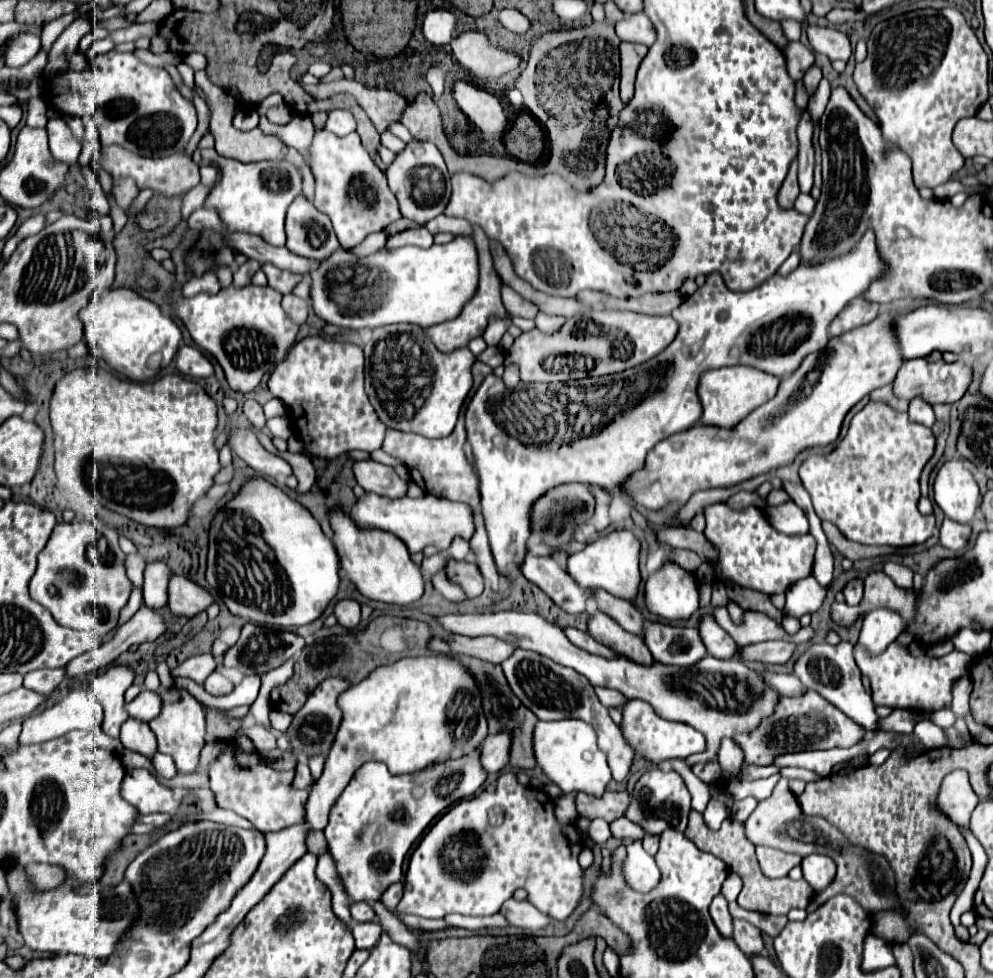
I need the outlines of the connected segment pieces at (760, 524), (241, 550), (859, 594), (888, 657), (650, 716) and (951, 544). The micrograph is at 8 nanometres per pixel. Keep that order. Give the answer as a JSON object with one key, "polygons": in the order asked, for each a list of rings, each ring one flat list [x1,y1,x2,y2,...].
{"polygons":[[[709,504,705,506,705,520,705,538,719,550,711,564,717,582,729,582,773,596,787,592,795,582,811,574,815,554,815,538,811,534,785,536,777,532,763,510,755,506,731,510,727,504]],[[251,478,243,488,241,492,237,494,237,498,233,498,225,508,221,508,211,524,211,530,209,530,209,558,207,558,207,582,211,584,211,588,217,590,217,594,221,596,221,600,225,602,225,606,229,608,231,614,247,620,247,622,255,622,255,624,261,624,261,626,277,626,277,628,283,628,283,630,289,630,289,628,295,628,295,626,305,626,305,624,311,624,315,622,317,618,323,616,323,612,327,610,327,606,337,598,337,592,339,592,339,556,337,556,337,550,333,546,333,542,323,534,321,526,317,524,317,520,295,500,291,500,285,492,281,492,279,488,275,488,273,484,269,484,267,480,263,478]],[[853,580,843,588,845,594,845,602,849,606,859,606,859,602,863,600,863,582,861,580]],[[891,642,881,654,871,654,863,646,855,646,855,662,859,670,871,680,871,692,877,706,903,708,911,712,933,712,951,706,951,690,957,678,961,678,969,666,971,656,953,650,947,656,931,658,931,656,913,656,907,644]],[[629,700,623,708,623,726,621,732,625,740,631,744,635,754,647,756,651,762,661,762,669,758,687,758,689,754,703,752,707,748,707,740,703,734,699,734,695,728,681,724,681,722,669,722,655,714,653,706,647,706,643,700]],[[949,518,943,520,941,524,941,530,939,530,939,544,953,550,953,552,959,552,967,546,971,538,971,526,967,524,959,524,959,522,953,522]]]}

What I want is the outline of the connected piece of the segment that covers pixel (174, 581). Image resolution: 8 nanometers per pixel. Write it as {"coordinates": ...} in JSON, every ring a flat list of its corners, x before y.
{"coordinates":[[173,576,169,582,169,610,177,616,187,616,193,618,199,612,205,612,211,604,215,604,215,598,191,582,185,576]]}

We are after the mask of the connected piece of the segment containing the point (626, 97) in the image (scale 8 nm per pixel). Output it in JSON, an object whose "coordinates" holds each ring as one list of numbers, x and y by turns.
{"coordinates":[[621,44,621,100,627,104,635,94,635,74,639,70,639,62,647,56,647,46,643,44]]}

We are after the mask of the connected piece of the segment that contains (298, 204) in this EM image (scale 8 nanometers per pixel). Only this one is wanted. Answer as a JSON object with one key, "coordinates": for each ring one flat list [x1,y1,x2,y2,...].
{"coordinates":[[299,196,287,212,287,248,311,260,323,260,339,248,331,220]]}

